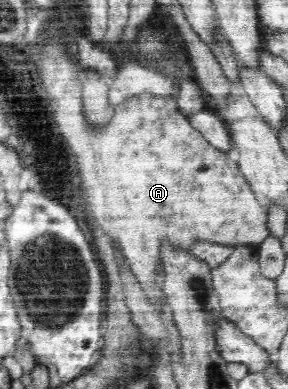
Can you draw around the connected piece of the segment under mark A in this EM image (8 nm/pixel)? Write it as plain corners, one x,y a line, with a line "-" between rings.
50,41
50,43
44,43
44,51
42,51
42,61
40,61
40,67
37,69
42,81
42,86
46,87
46,93
50,95
48,99
52,111
54,112
54,119
64,136
64,139
68,142
68,145
72,147
74,157
77,165
80,169
80,176
82,181
82,189
86,191
86,199
88,199
88,205
90,205
90,211
92,215
96,217
98,225
110,235
112,243
118,245
118,249
122,251
130,271
134,271
136,279
140,281
144,293
148,293
146,297
150,300
150,305
158,306
163,299
162,289
156,281
158,277
158,267
160,267
160,233
168,233
168,237
172,237
172,241
176,241
176,245
184,245
184,249
192,249
192,237
208,237
208,241
218,241
223,245
236,246
251,246
262,244
269,236
269,230
267,227
268,221
268,207
261,207
250,188
246,179
241,175
239,166
236,159
231,154
224,153
215,146
210,145
210,142
190,123
190,116
182,114
180,108
178,108
178,95
180,90
172,93
171,96
158,96
152,93
144,92
143,94
128,98
124,103
115,106
114,117
110,121
105,123
105,126
92,126
84,114
82,107
82,87
80,87
80,77
82,71
80,71
80,65
76,65
72,61
72,57
68,55
68,49
64,43
58,43
58,41

